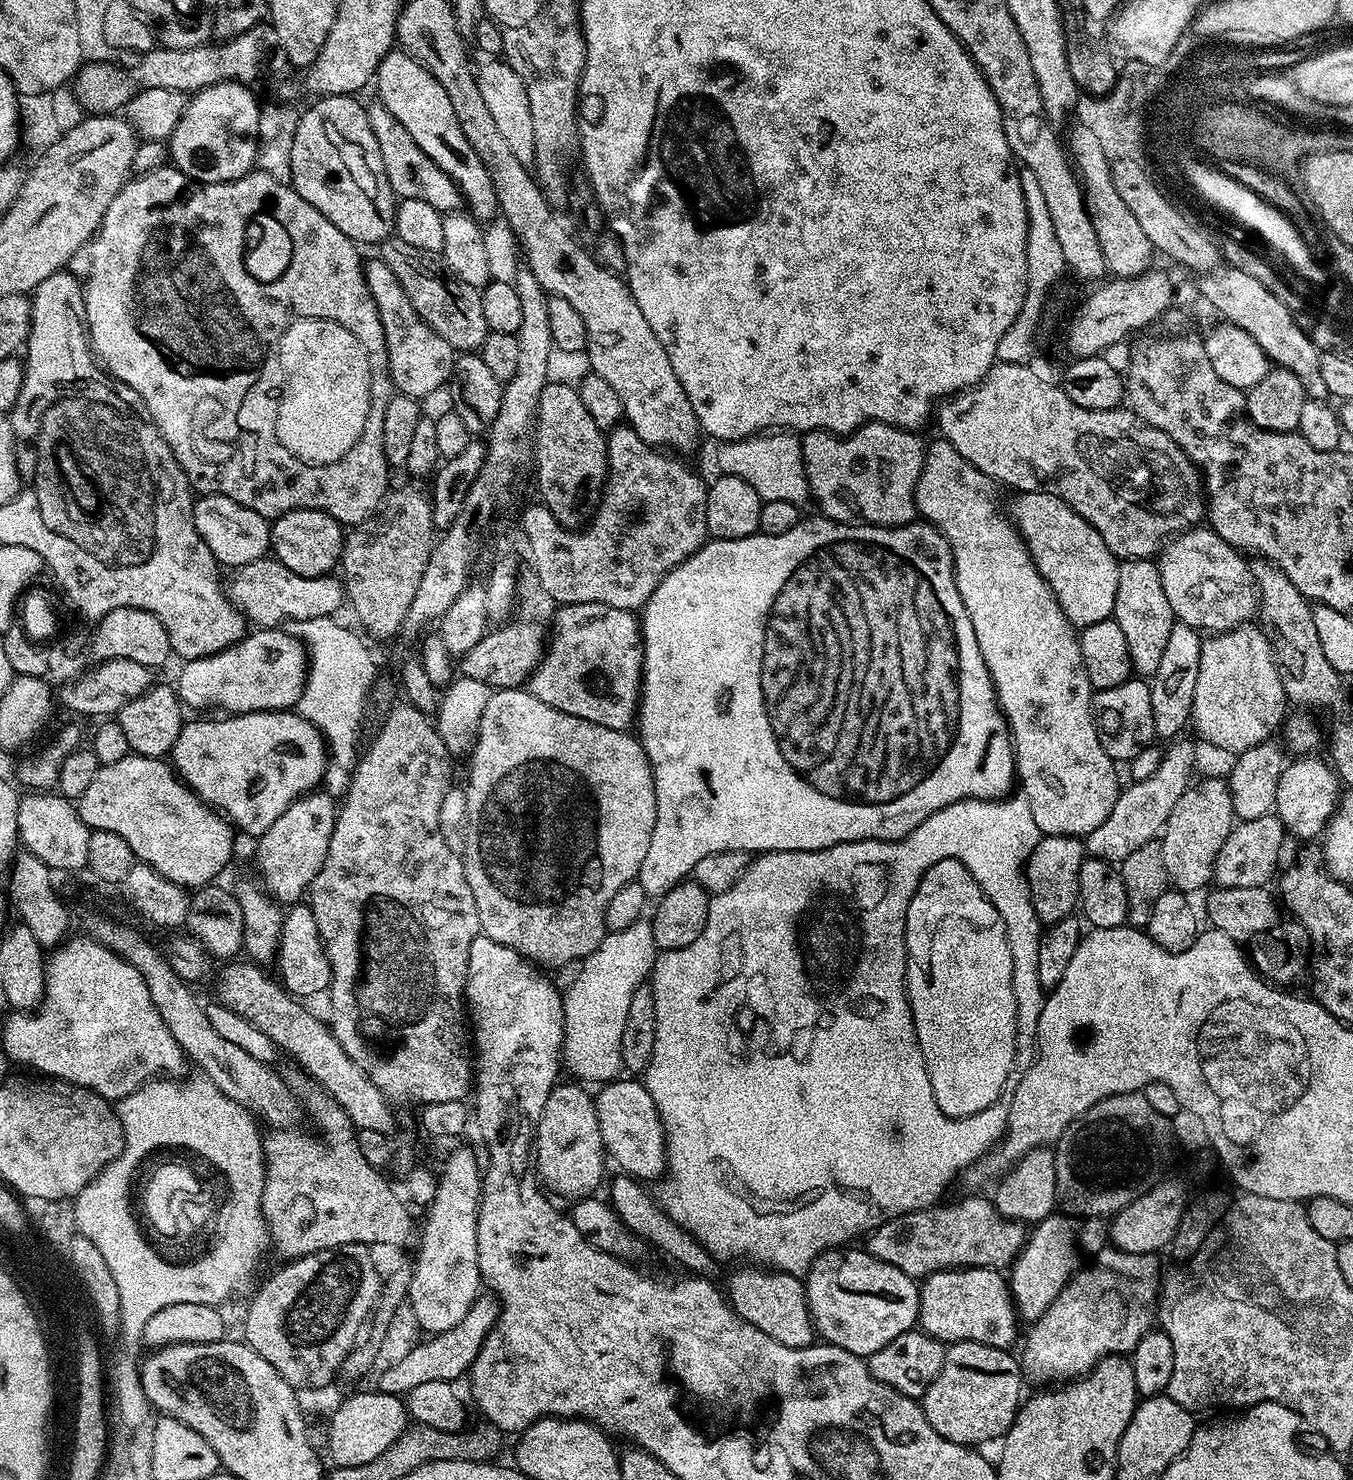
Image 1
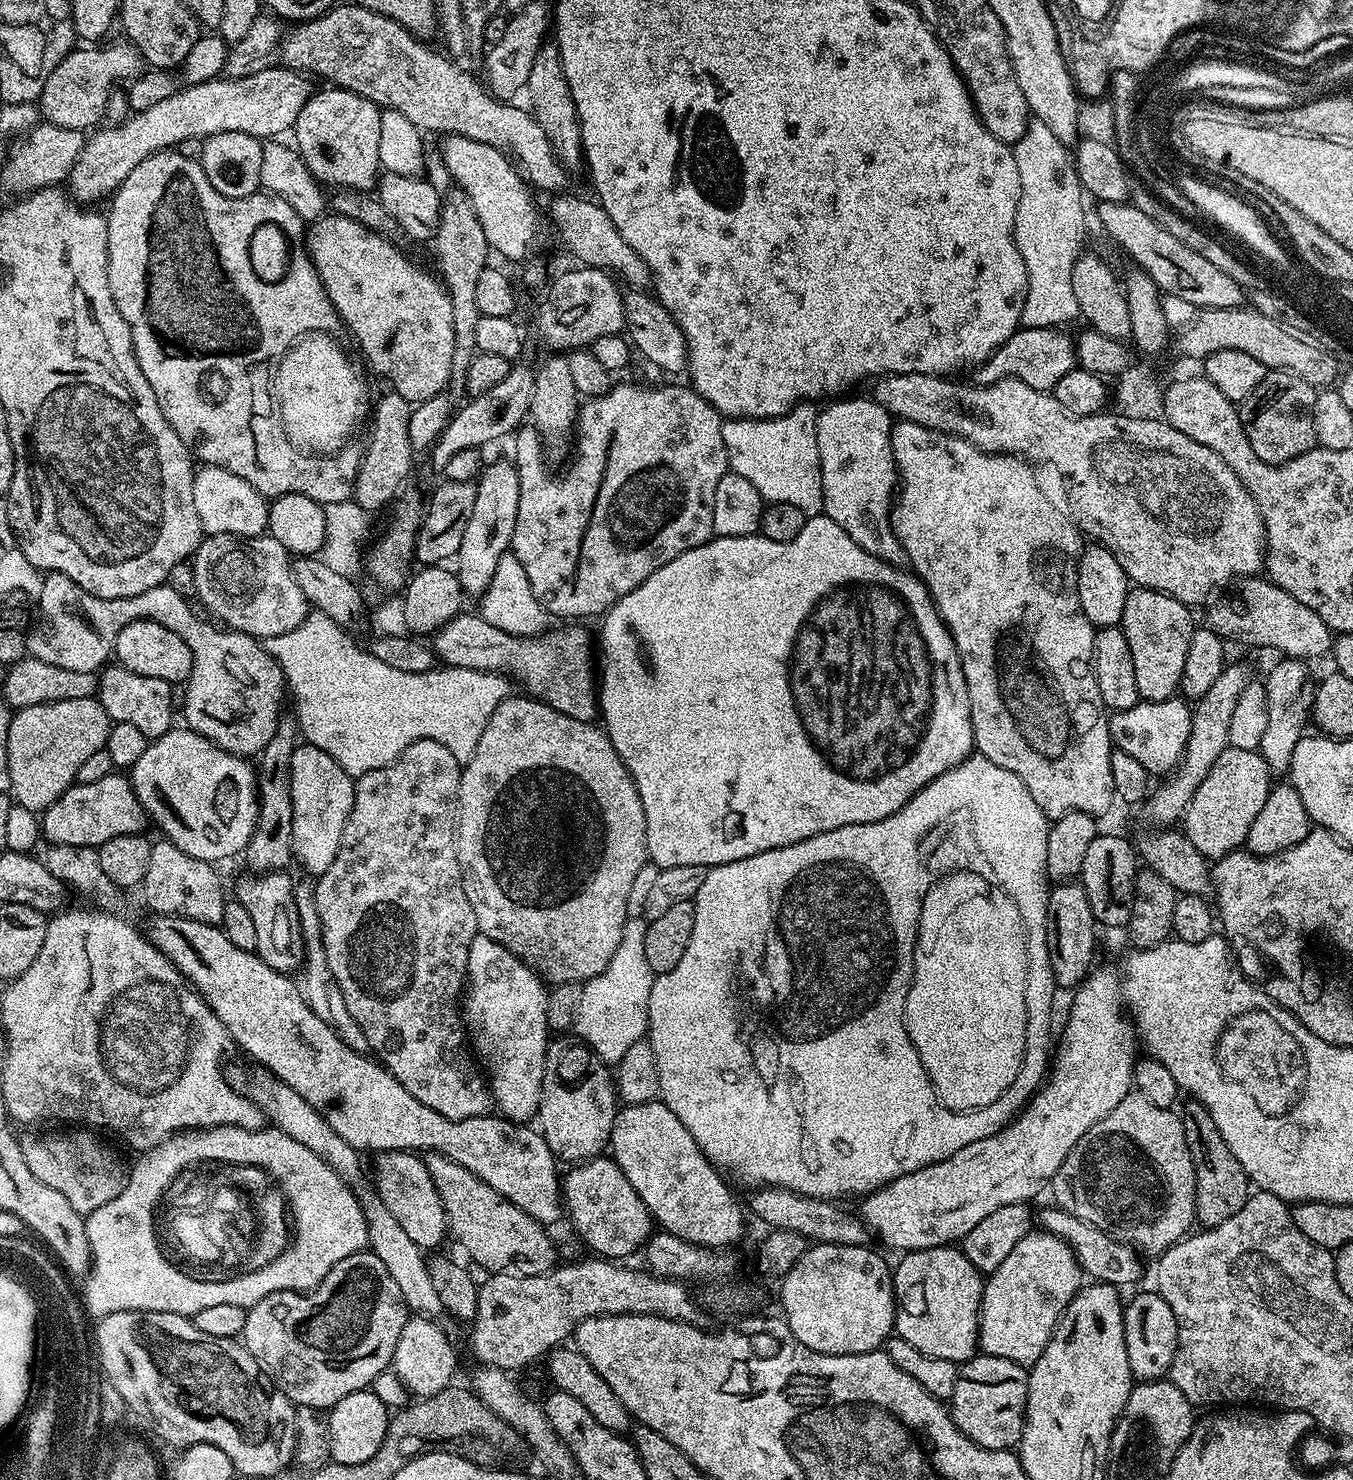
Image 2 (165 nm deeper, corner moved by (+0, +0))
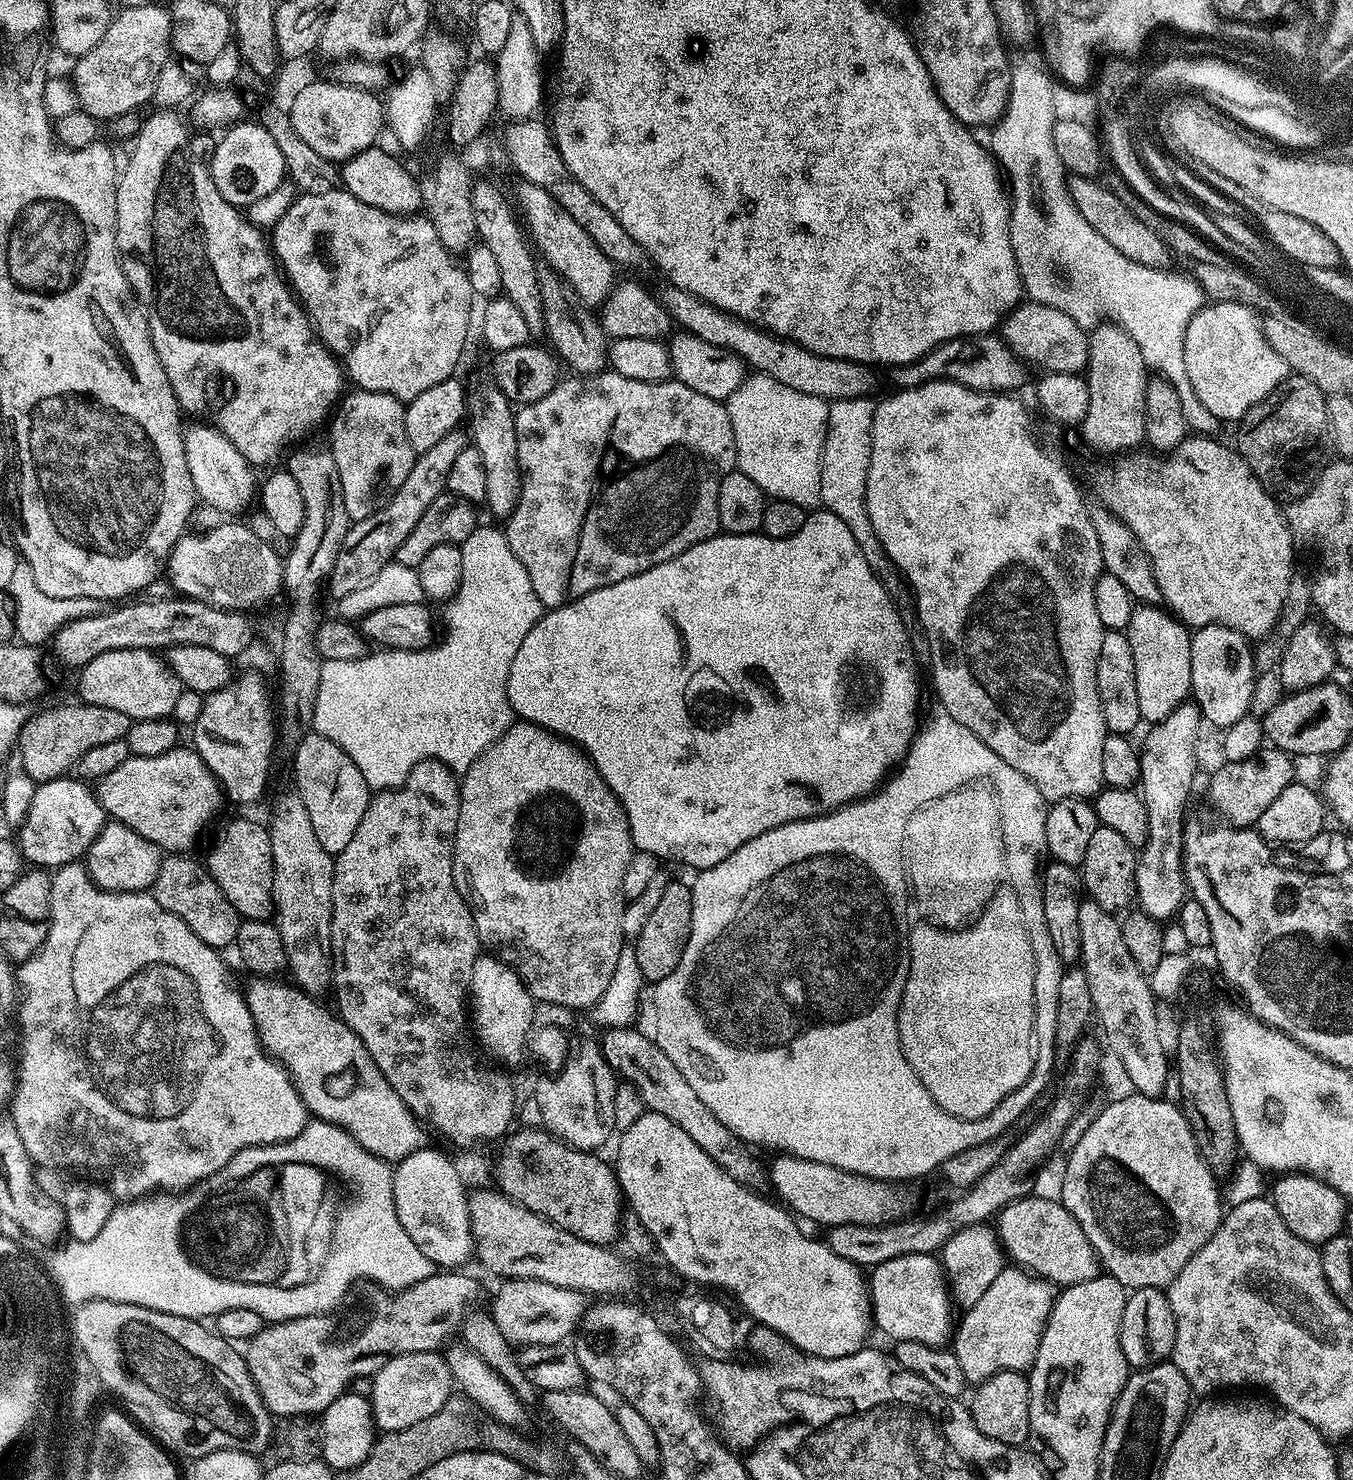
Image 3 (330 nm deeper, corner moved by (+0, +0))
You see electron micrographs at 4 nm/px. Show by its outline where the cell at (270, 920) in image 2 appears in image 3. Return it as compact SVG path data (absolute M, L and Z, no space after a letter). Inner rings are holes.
M232 820L220 828L212 849L208 852L206 867L214 882L230 898L234 910L244 920L272 920L276 903L272 897L274 890L274 866L270 834L263 823L256 820Z

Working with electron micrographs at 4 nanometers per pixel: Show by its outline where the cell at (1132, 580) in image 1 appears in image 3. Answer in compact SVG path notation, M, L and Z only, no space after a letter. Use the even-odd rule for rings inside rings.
M1140 604L1133 607L1130 614L1130 622L1126 629L1126 635L1130 642L1130 650L1134 654L1134 678L1138 682L1138 710L1140 711L1141 721L1147 722L1149 725L1155 726L1160 723L1161 720L1165 720L1175 708L1182 703L1185 703L1189 699L1192 690L1192 675L1190 674L1190 646L1192 645L1192 632L1189 631L1185 625L1177 622L1167 611L1159 612L1161 609L1155 604Z

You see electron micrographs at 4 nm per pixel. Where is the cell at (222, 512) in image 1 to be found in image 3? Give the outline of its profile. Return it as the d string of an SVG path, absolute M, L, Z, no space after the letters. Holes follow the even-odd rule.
M192 424L183 429L186 466L190 466L190 478L201 501L220 512L240 512L248 503L253 503L258 492L258 480L252 477L253 465L220 432L208 424Z

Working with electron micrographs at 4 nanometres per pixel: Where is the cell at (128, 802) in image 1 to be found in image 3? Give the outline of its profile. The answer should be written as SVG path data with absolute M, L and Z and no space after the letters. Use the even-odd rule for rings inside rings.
M79 778L68 779L37 783L30 810L18 827L21 857L40 870L55 870L87 857L88 848L106 823L106 813L95 791Z

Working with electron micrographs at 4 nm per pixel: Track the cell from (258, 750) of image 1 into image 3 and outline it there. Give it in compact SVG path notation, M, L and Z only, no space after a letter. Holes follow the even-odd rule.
M177 746L161 756L129 756L118 770L106 774L94 788L105 813L115 823L130 826L142 838L154 842L164 854L184 854L188 847L200 836L200 831L207 826L212 815L220 808L222 789L216 781L216 775L204 764L204 759L191 747Z

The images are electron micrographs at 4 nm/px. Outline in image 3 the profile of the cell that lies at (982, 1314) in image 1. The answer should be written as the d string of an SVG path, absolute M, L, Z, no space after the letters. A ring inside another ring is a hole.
M906 1254L898 1258L890 1258L890 1262L875 1265L871 1272L872 1319L875 1327L881 1328L889 1336L889 1341L909 1340L910 1342L922 1342L937 1346L944 1346L949 1343L954 1332L954 1316L952 1320L954 1308L950 1303L948 1281L944 1275L943 1263L935 1255Z

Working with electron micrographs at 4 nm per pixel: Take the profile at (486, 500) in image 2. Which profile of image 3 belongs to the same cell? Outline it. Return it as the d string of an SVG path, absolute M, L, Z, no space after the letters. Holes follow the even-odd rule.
M491 375L476 376L466 388L466 416L472 419L471 443L482 454L482 467L486 470L486 508L494 515L506 518L514 510L514 506L520 497L520 467L518 466L518 438L516 437L516 417L513 405L502 394L502 390L492 379Z

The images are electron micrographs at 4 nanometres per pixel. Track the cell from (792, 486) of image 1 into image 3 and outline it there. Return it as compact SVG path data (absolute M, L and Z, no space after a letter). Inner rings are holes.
M761 372L745 375L742 386L738 386L738 390L734 390L734 394L730 394L726 401L734 430L738 471L746 474L746 478L751 478L753 482L758 482L765 497L794 502L805 510L815 509L820 504L822 490L820 467L828 429L828 405L827 400L816 398L814 394L804 394L802 390L794 390L791 386L784 386L782 382Z

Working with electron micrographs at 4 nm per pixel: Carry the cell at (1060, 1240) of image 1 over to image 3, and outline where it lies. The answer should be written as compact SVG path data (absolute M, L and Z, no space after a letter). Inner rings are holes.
M1006 1266L994 1283L982 1294L982 1299L974 1306L970 1306L959 1317L958 1327L954 1332L954 1351L958 1358L958 1366L962 1366L962 1374L969 1385L981 1384L999 1372L1024 1372L1031 1369L1034 1358L1038 1354L1040 1336L1044 1333L1044 1324L1056 1301L1058 1292L1052 1281L1042 1280L1038 1276L1029 1274L1019 1266Z

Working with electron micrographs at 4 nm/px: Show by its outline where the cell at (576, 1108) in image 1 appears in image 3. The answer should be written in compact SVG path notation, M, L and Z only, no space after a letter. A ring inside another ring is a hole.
M573 1039L568 1046L568 1057L559 1072L549 1075L548 1080L536 1084L536 1108L540 1111L539 1123L556 1139L580 1152L596 1152L614 1136L614 1098L618 1087L617 1077L601 1052L599 1043L592 1040Z

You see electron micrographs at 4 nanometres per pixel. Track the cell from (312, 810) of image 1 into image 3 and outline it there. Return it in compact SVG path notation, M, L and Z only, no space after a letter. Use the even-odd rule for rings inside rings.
M315 730L305 731L297 739L294 751L292 768L296 771L295 791L299 792L302 802L306 802L306 811L310 813L318 842L322 842L328 852L339 854L350 846L354 830L358 830L358 822L362 822L362 814L366 814L368 809L370 789L366 778L362 778L362 770L354 766L354 758L350 758L342 746L330 742L330 738Z

